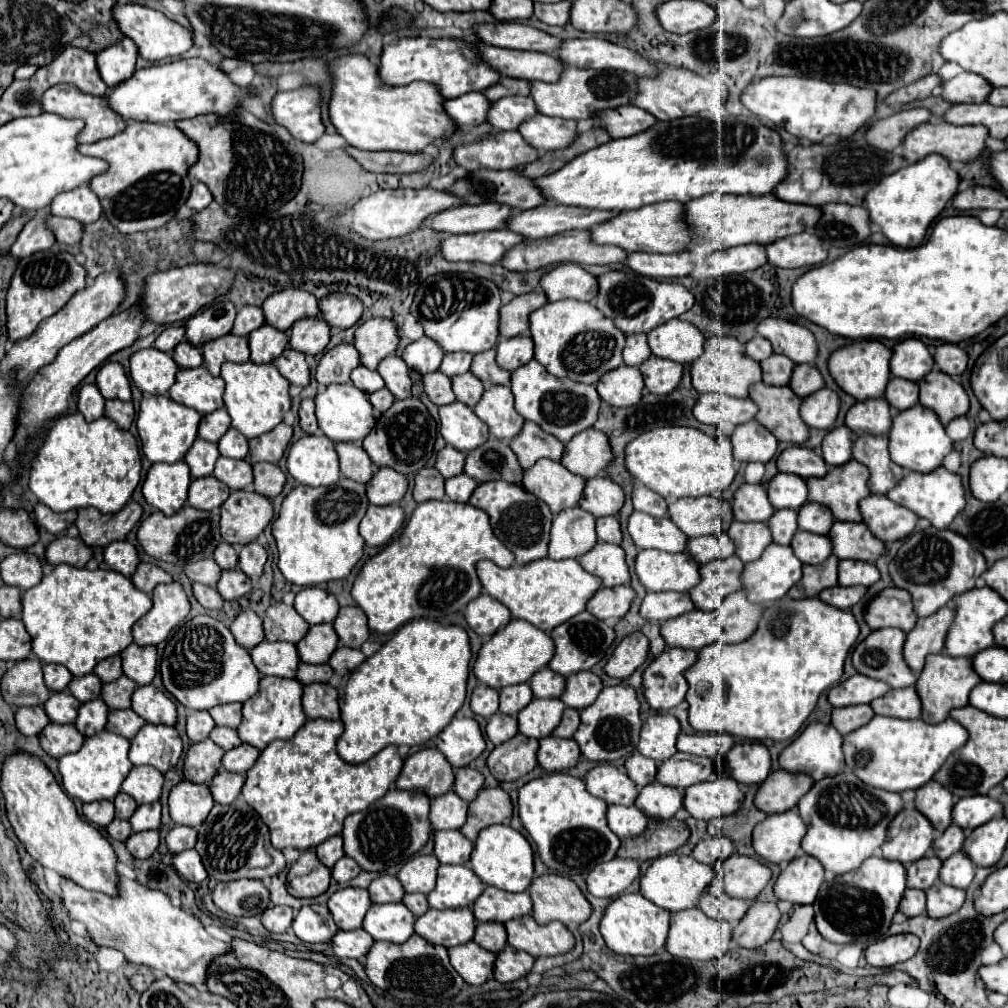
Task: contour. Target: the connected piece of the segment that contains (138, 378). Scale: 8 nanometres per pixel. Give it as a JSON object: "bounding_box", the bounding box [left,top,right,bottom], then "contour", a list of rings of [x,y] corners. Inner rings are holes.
{"bounding_box":[129,347,175,395],"contour":[[[155,347],[141,349],[129,359],[129,375],[135,387],[149,395],[167,395],[175,383],[175,373],[175,361]]]}

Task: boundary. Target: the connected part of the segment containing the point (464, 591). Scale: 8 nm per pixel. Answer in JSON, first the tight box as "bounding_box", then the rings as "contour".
{"bounding_box":[351,501,513,633],"contour":[[[425,501],[415,507],[401,535],[385,545],[383,551],[369,557],[351,589],[355,603],[363,609],[369,621],[369,629],[377,633],[391,633],[411,619],[439,619],[443,615],[463,611],[471,599],[481,593],[481,583],[475,571],[475,563],[489,559],[499,567],[513,565],[513,555],[495,539],[487,513],[471,507],[469,503],[455,501]]]}

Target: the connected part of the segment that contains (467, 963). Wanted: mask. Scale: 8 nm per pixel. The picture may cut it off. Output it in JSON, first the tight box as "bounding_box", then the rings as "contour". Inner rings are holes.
{"bounding_box":[447,941,495,985],"contour":[[[473,941],[457,945],[457,947],[449,947],[447,951],[449,951],[449,961],[453,969],[469,985],[483,985],[489,979],[489,975],[493,973],[495,955],[481,949]]]}

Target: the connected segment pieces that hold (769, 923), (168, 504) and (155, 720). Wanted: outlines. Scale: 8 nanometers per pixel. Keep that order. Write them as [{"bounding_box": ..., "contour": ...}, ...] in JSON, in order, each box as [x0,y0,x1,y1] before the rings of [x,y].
[{"bounding_box":[733,901,781,949],"contour":[[[753,901],[743,919],[733,927],[733,941],[739,947],[745,949],[755,949],[767,943],[781,919],[781,911],[777,909],[775,903],[761,903]]]},{"bounding_box":[141,461,191,515],"contour":[[[185,461],[155,463],[141,485],[145,501],[165,515],[177,513],[187,501],[191,473]]]},{"bounding_box":[131,685,177,725],"contour":[[[153,685],[135,687],[135,693],[131,697],[131,709],[153,725],[175,725],[177,721],[175,703]]]}]

